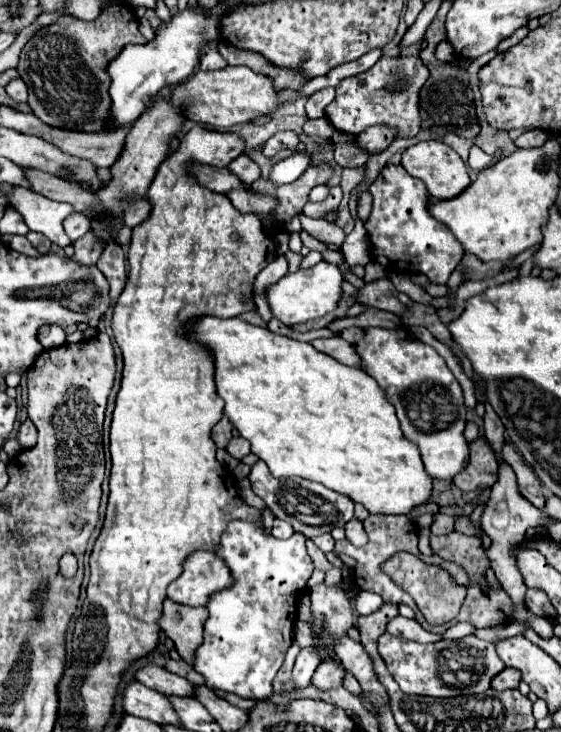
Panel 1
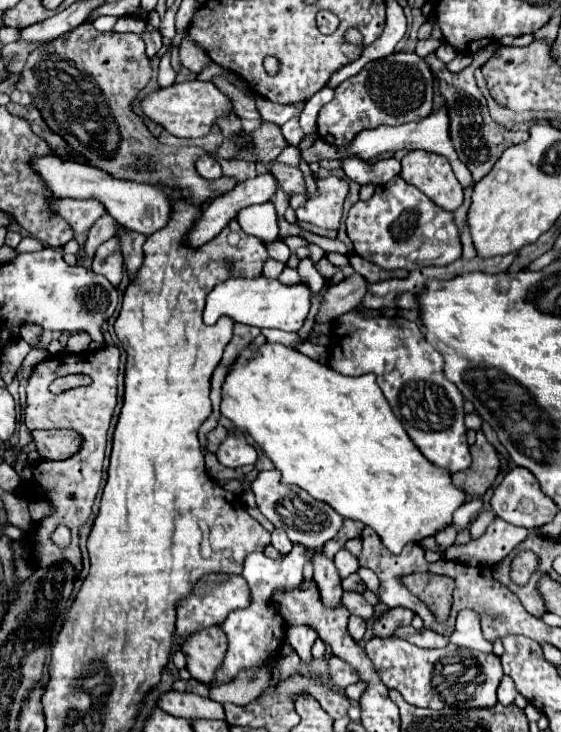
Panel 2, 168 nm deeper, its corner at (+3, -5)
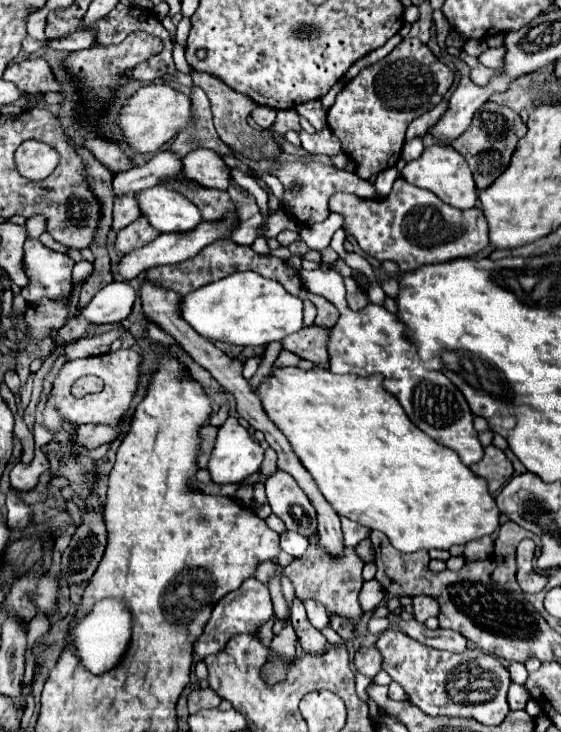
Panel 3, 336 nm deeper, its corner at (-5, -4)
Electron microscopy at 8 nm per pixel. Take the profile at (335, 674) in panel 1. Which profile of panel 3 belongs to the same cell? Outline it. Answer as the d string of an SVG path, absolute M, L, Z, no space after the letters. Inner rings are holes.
M360 648L354 656L354 666L356 672L374 678L380 672L380 664L382 664L382 656L376 648Z

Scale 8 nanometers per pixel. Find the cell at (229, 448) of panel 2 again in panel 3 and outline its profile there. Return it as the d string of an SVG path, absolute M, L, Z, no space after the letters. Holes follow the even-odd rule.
M228 416L220 426L218 440L208 464L210 476L218 484L240 484L252 472L258 472L264 450L254 442L238 418Z

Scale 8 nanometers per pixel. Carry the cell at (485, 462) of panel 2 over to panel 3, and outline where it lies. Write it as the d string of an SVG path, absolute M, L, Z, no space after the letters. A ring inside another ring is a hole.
M490 444L488 448L484 448L484 458L476 464L470 466L470 470L476 476L482 476L488 482L488 490L492 496L496 496L496 492L502 490L502 486L510 480L510 476L514 474L514 468L510 464L510 460L506 458L506 454L496 448L494 444Z

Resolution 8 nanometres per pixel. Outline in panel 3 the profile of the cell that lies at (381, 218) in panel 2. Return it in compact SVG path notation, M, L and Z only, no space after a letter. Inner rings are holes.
M402 176L394 182L392 192L384 200L362 200L354 194L340 192L330 198L330 210L344 216L346 234L352 234L368 256L378 262L392 260L402 272L426 264L470 258L488 246L488 224L480 208L452 208L430 190L412 186Z

